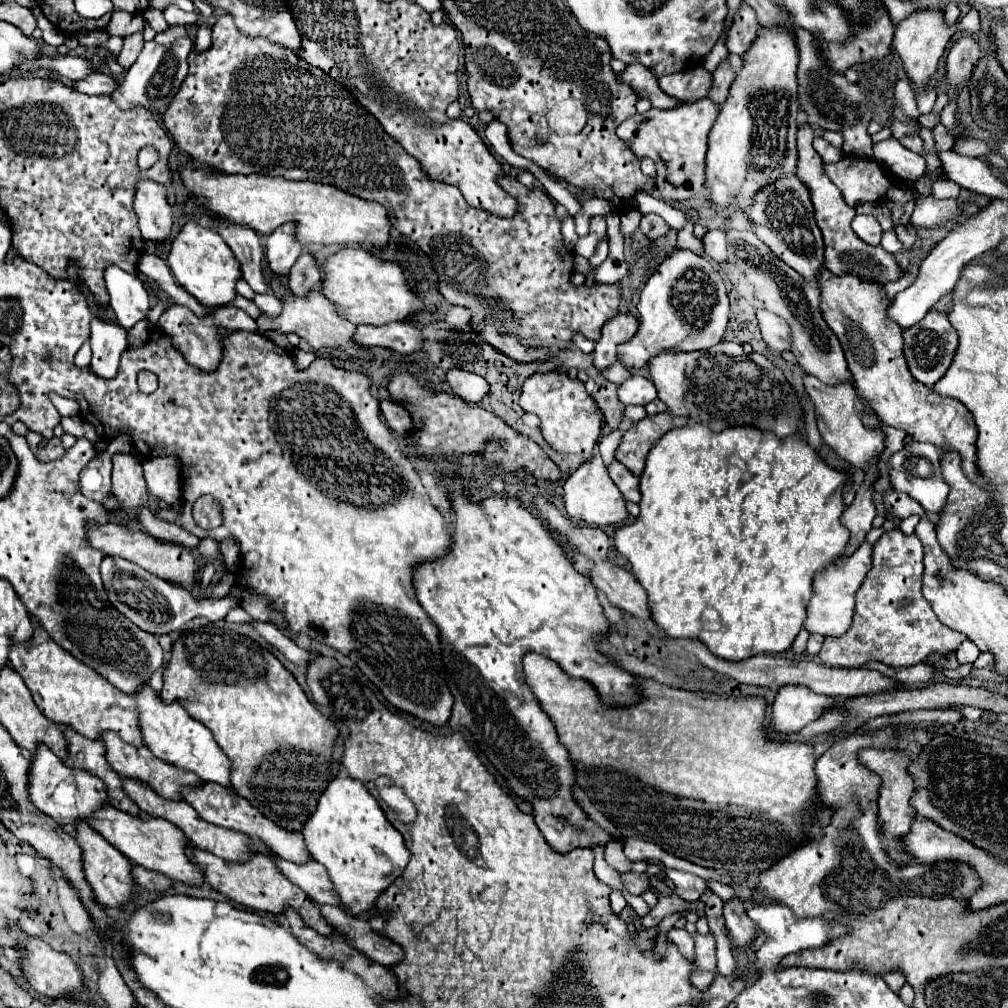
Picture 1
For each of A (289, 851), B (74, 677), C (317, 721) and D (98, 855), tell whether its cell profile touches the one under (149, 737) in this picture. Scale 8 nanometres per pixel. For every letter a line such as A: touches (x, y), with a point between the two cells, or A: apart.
A: touches (217, 782)
B: touches (138, 718)
C: touches (206, 727)
D: apart

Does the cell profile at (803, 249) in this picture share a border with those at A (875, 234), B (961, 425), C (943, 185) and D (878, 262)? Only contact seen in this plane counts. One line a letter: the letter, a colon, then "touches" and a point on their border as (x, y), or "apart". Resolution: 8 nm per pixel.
A: apart
B: touches (819, 275)
C: apart
D: touches (814, 217)

